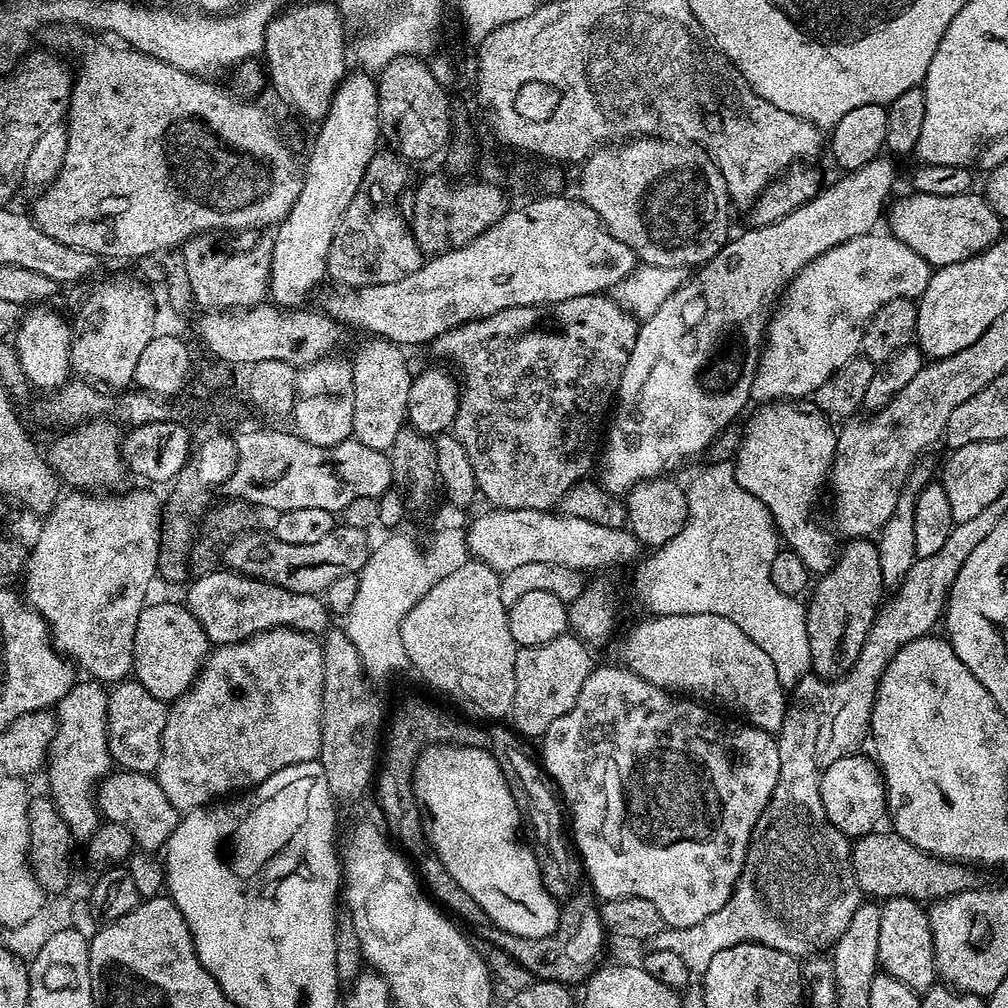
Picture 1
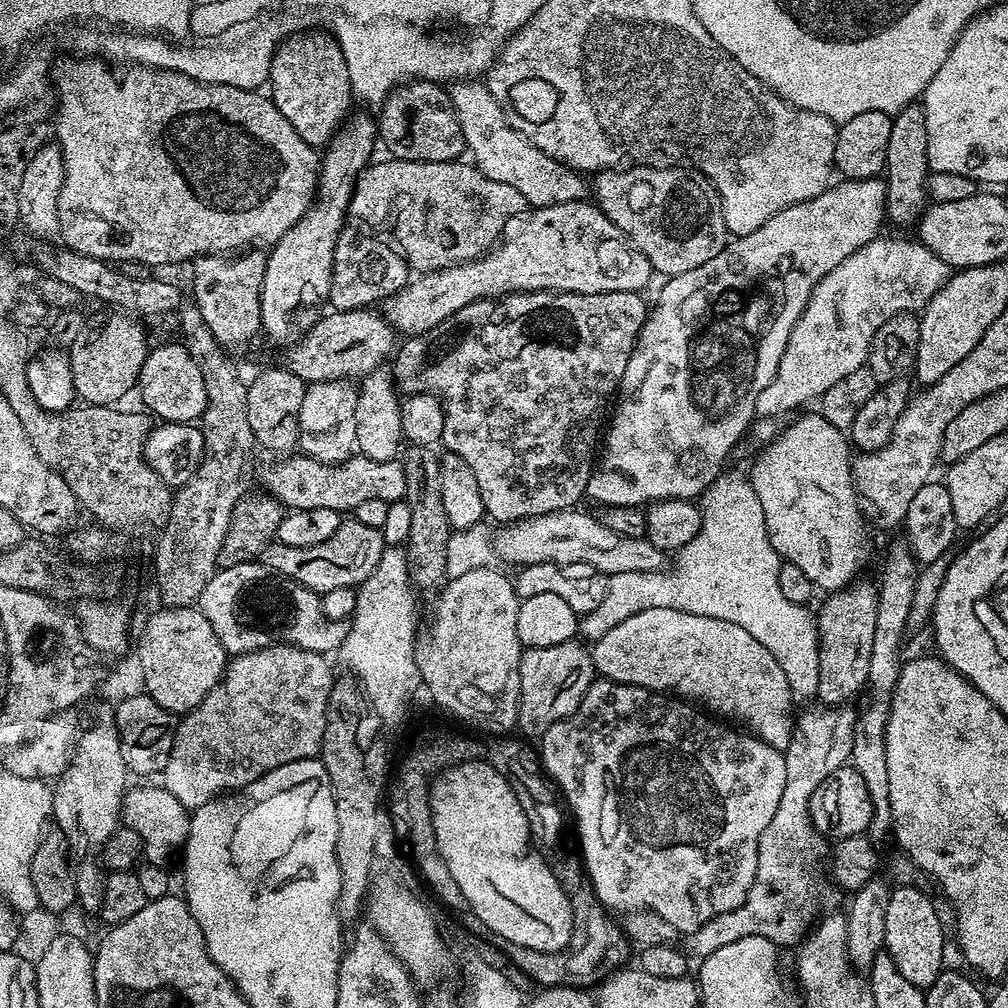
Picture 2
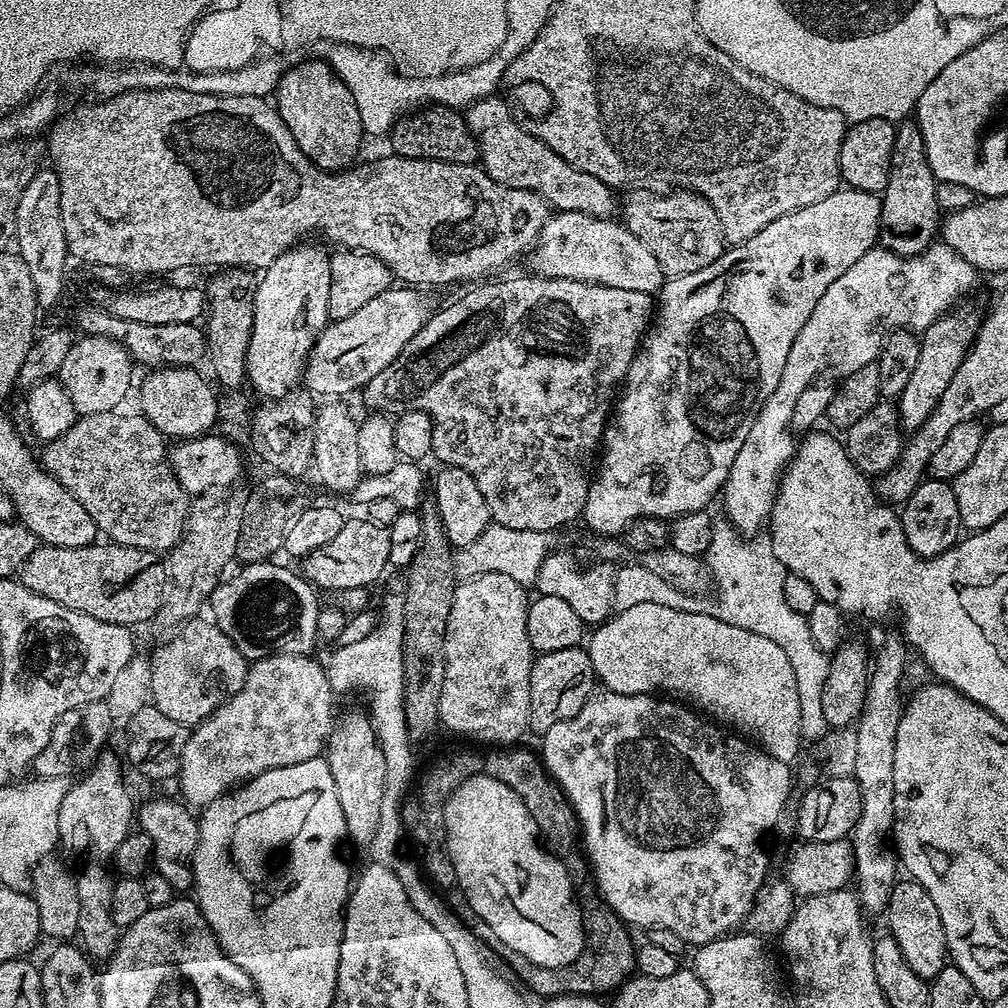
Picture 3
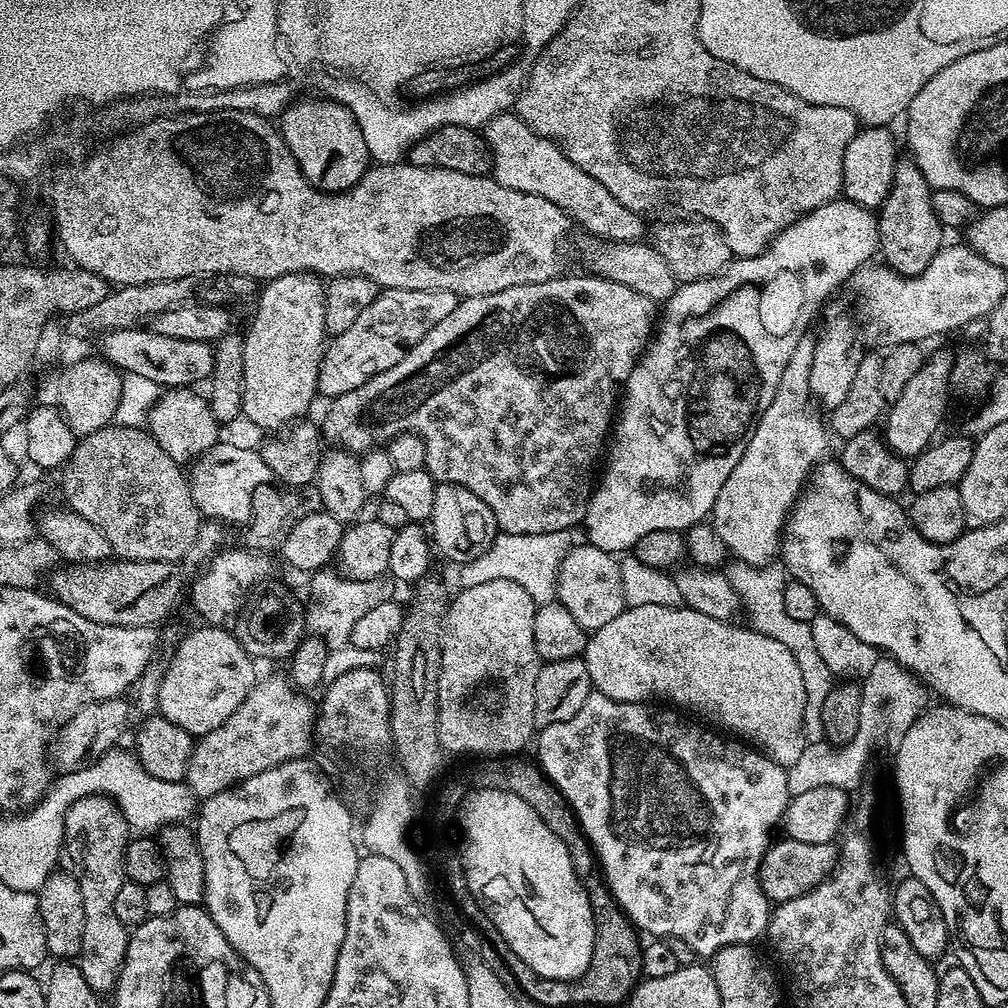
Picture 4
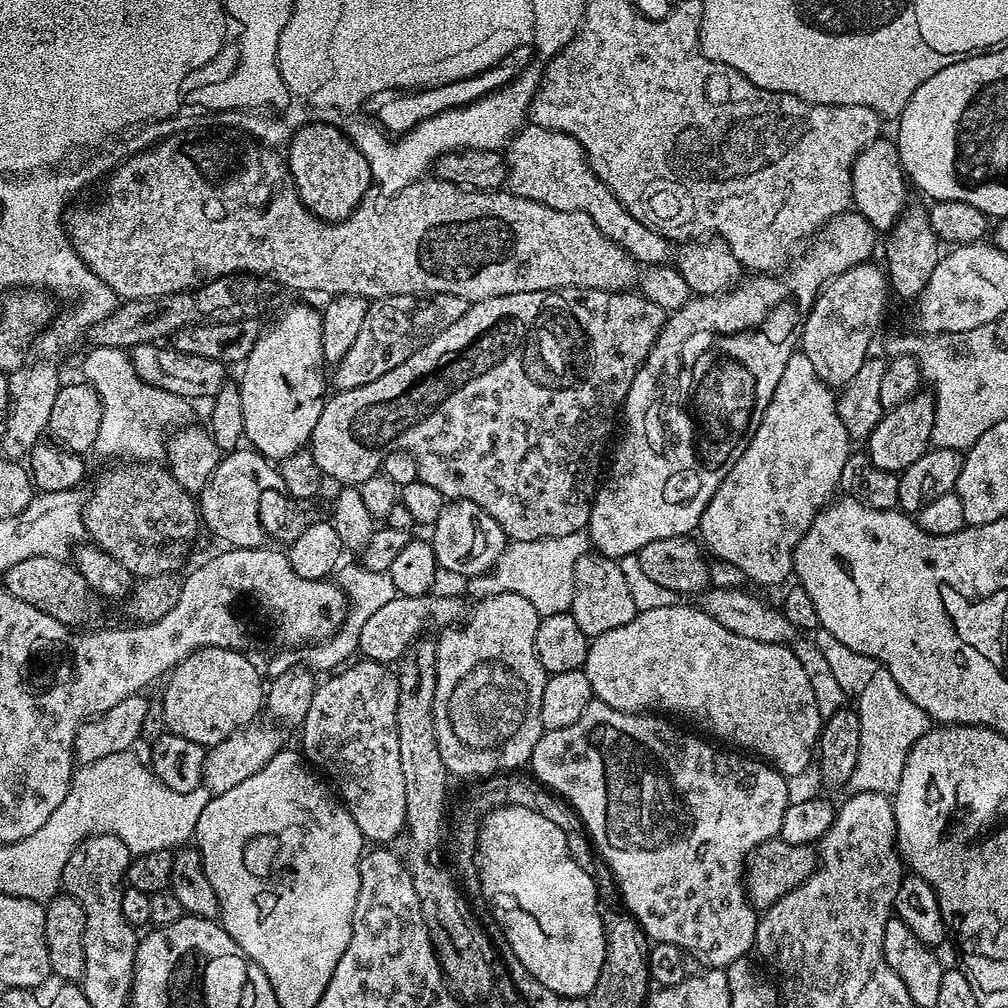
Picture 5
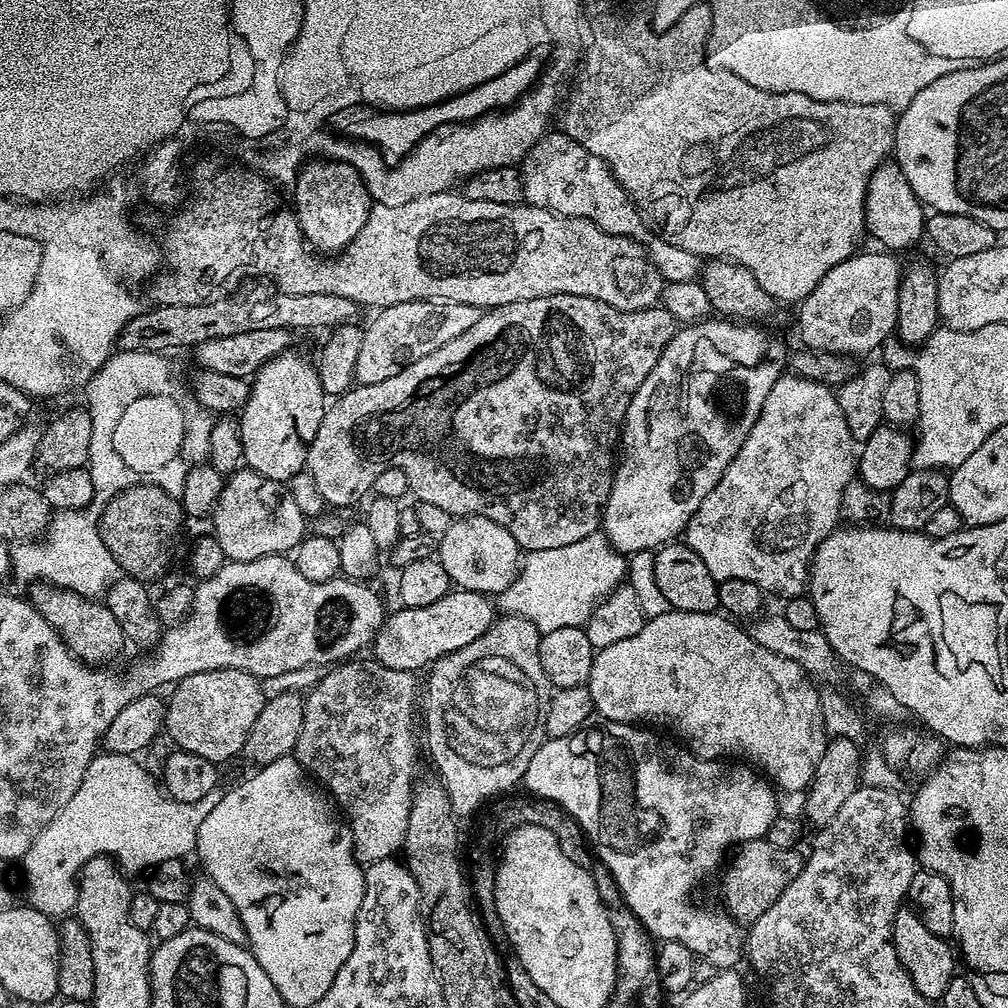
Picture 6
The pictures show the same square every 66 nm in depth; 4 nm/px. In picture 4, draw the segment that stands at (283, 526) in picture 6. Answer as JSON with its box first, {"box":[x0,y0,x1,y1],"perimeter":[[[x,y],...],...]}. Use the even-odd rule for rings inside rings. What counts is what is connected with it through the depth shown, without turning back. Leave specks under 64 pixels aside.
{"box":[190,442,274,525],"perimeter":[[[221,442],[206,454],[202,454],[191,465],[190,481],[194,502],[201,517],[209,521],[221,520],[224,524],[247,525],[251,518],[251,503],[254,490],[263,483],[273,483],[274,477],[270,466],[263,461],[256,448],[243,448],[240,444]]]}

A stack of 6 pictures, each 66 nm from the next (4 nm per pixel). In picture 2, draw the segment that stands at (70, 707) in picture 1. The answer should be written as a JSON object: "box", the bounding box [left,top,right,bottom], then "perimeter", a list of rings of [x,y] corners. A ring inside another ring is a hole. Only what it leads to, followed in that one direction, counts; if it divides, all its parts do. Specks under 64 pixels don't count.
{"box":[52,702,130,914],"perimeter":[[[97,702],[92,708],[92,725],[81,731],[76,741],[76,751],[66,770],[52,788],[52,815],[55,827],[68,843],[68,864],[76,887],[79,907],[92,914],[99,913],[102,906],[102,890],[105,873],[100,855],[110,837],[121,827],[120,807],[124,801],[130,773],[122,758],[120,735],[116,725],[116,713],[111,703]]]}

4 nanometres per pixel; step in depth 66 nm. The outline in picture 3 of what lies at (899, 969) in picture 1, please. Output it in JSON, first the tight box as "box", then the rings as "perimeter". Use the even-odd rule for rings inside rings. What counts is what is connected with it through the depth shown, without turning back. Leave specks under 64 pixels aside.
{"box":[886,879,950,982],"perimeter":[[[901,879],[890,894],[886,919],[887,931],[901,947],[902,958],[906,958],[910,970],[914,970],[914,974],[918,974],[923,980],[931,982],[950,960],[946,930],[942,930],[942,917],[938,915],[938,906],[934,906],[934,898],[926,894],[926,890],[917,880]]]}

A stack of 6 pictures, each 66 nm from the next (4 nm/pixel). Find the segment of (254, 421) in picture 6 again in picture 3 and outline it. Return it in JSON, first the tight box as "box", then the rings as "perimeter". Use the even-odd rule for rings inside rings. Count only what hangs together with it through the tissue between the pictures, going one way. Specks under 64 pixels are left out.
{"box":[246,242,332,399],"perimeter":[[[300,242],[295,246],[288,248],[274,262],[270,262],[268,268],[263,269],[261,280],[257,279],[254,284],[252,293],[252,309],[254,310],[254,326],[250,334],[250,342],[248,343],[248,353],[246,354],[246,380],[252,388],[262,398],[277,399],[289,395],[297,387],[296,383],[301,383],[304,380],[304,365],[308,362],[308,357],[312,355],[312,347],[317,338],[320,337],[320,332],[329,324],[330,317],[328,314],[328,303],[330,302],[330,266],[332,265],[329,253],[324,253],[316,244],[304,244],[308,242]]]}

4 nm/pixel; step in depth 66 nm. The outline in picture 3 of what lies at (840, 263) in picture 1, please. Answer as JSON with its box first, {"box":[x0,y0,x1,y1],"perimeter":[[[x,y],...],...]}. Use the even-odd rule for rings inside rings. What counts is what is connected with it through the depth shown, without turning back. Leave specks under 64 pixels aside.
{"box":[722,242,976,538],"perimeter":[[[933,242],[920,256],[899,256],[886,247],[877,246],[862,254],[862,258],[858,258],[858,262],[854,262],[854,266],[846,270],[846,274],[834,278],[834,282],[830,282],[826,289],[826,294],[818,298],[814,314],[806,318],[806,326],[802,326],[798,338],[794,338],[794,346],[790,346],[790,358],[786,358],[782,378],[778,386],[774,386],[774,394],[766,398],[762,410],[758,410],[758,418],[754,418],[754,426],[750,434],[746,434],[746,442],[742,442],[738,458],[734,458],[734,466],[730,466],[730,474],[722,489],[724,508],[728,511],[727,523],[748,538],[755,537],[755,532],[763,524],[765,527],[769,523],[776,491],[780,489],[780,477],[784,475],[784,470],[792,461],[798,447],[797,437],[789,431],[794,406],[798,398],[802,398],[802,390],[811,386],[819,377],[816,376],[819,372],[832,368],[836,378],[843,378],[854,370],[862,370],[862,366],[876,364],[880,359],[880,351],[884,349],[885,339],[891,332],[911,330],[917,334],[923,333],[925,328],[945,313],[953,311],[957,303],[955,300],[966,295],[975,286],[976,279],[976,268],[942,242]]]}

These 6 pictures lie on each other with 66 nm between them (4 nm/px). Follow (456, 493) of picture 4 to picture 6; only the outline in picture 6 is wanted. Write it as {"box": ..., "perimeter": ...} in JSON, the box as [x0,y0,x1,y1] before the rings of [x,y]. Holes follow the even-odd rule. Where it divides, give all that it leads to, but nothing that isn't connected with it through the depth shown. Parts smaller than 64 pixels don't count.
{"box":[438,516,522,594],"perimeter":[[[462,516],[453,519],[452,525],[439,533],[438,540],[440,540],[439,562],[446,570],[449,581],[457,589],[499,594],[514,582],[522,549],[514,534],[498,526],[498,522],[485,516]]]}

